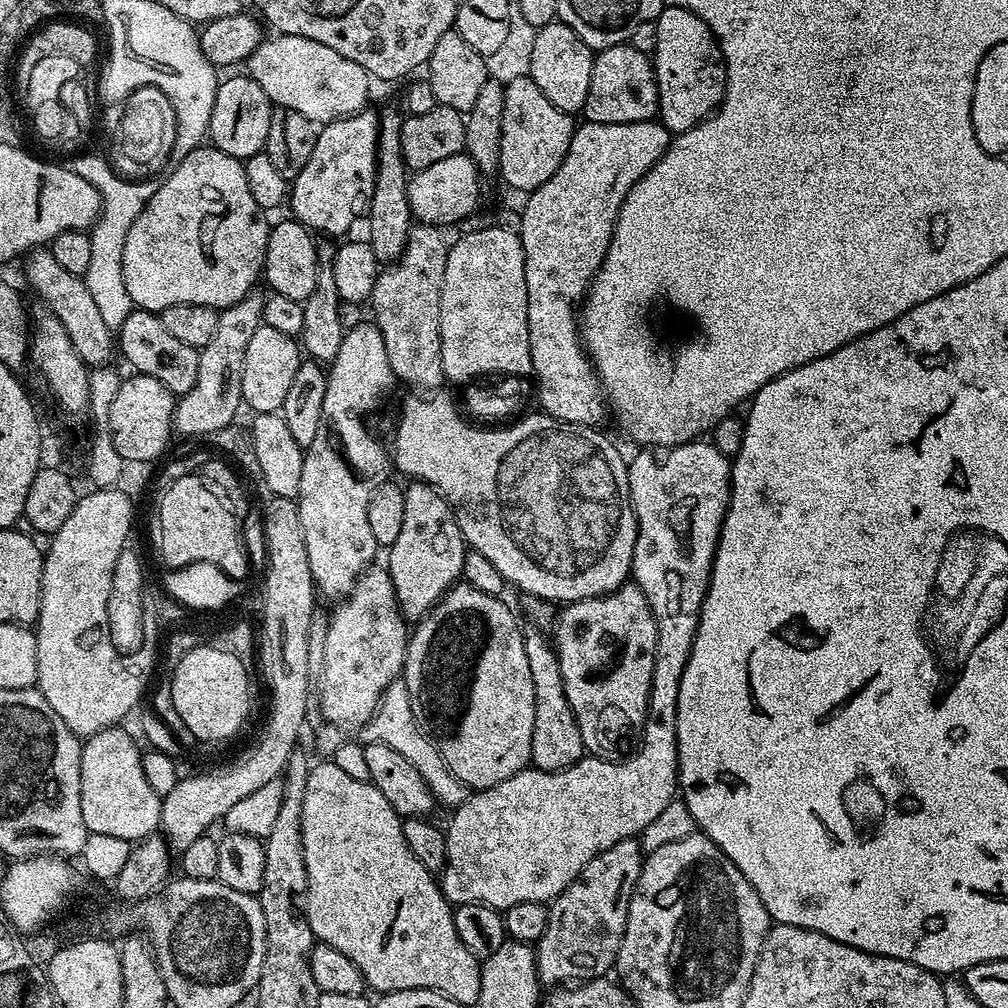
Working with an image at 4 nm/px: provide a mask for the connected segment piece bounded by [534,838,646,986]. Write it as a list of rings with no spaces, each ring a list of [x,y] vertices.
[[[639,839],[618,842],[610,846],[610,850],[602,850],[602,854],[586,862],[578,878],[574,878],[574,882],[570,882],[570,886],[566,886],[566,890],[562,890],[562,894],[551,901],[546,934],[542,934],[542,938],[534,945],[536,969],[540,975],[541,985],[568,986],[573,982],[598,980],[607,977],[615,969],[616,955],[620,949],[622,934],[626,930],[626,914],[630,906],[630,898],[632,891],[636,889],[640,871],[644,869],[645,859]]]

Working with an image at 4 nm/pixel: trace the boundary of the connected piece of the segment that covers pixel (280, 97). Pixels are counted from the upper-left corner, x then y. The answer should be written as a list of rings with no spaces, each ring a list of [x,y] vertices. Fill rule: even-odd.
[[[279,34],[273,37],[265,38],[246,62],[247,75],[262,86],[273,105],[298,110],[318,126],[365,111],[370,77],[358,62],[350,62],[338,50],[330,50],[330,46],[310,38]]]

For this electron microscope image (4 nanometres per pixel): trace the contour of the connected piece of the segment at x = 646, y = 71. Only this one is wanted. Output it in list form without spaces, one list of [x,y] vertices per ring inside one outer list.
[[[631,42],[601,48],[595,53],[590,70],[590,90],[582,109],[584,120],[590,122],[642,122],[657,119],[658,82],[653,61],[634,50]]]

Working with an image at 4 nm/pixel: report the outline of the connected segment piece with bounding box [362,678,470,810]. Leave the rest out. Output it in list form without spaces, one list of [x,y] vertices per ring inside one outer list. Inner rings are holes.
[[[396,679],[384,691],[376,713],[372,715],[372,719],[367,724],[363,725],[363,732],[365,741],[377,740],[390,746],[390,750],[398,750],[398,754],[402,754],[402,758],[406,758],[406,762],[410,762],[410,766],[414,766],[414,770],[418,770],[418,774],[422,774],[426,786],[432,792],[433,801],[437,805],[445,804],[448,810],[454,810],[459,804],[466,802],[470,790],[445,766],[443,758],[440,757],[440,751],[432,743],[427,732],[417,724],[403,679]]]

